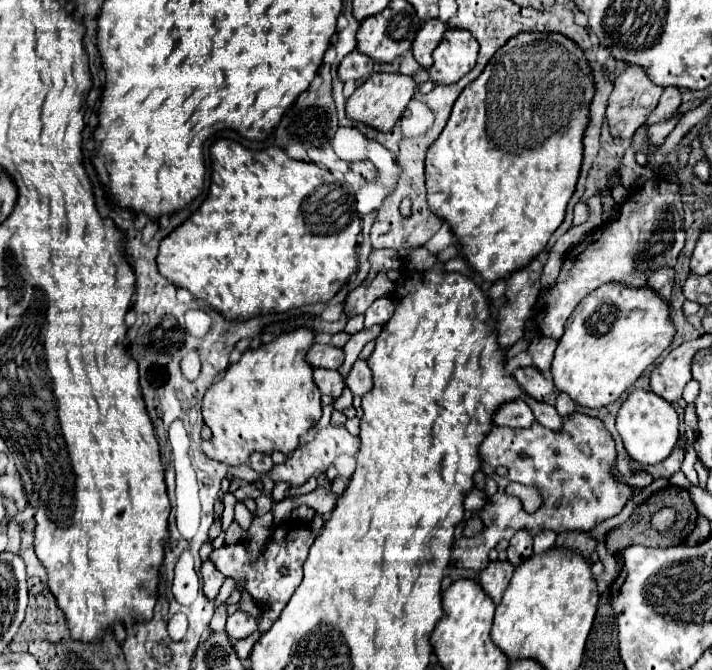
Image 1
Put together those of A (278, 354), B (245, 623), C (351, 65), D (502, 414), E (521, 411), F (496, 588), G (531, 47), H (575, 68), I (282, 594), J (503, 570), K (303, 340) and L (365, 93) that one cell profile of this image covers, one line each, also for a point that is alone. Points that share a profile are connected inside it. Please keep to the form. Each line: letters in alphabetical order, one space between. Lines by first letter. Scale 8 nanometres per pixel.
A K
B
C
D E
F J
G H
I
L

